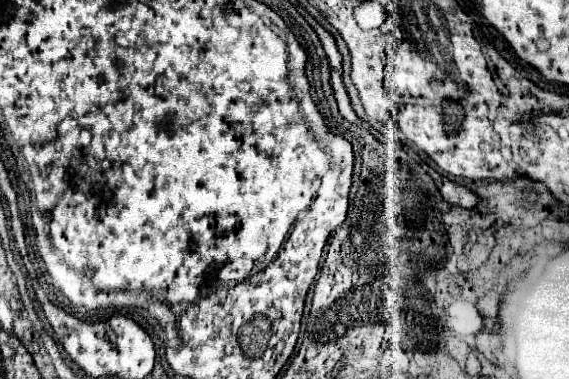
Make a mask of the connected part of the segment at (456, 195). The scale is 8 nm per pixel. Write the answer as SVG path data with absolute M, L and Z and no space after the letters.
M443 180L443 182L439 184L439 192L443 194L443 198L445 198L449 204L461 206L461 208L475 208L475 206L481 202L481 198L479 198L473 190L465 188L465 186L461 186L461 184L455 184L455 182L451 182L451 180Z

